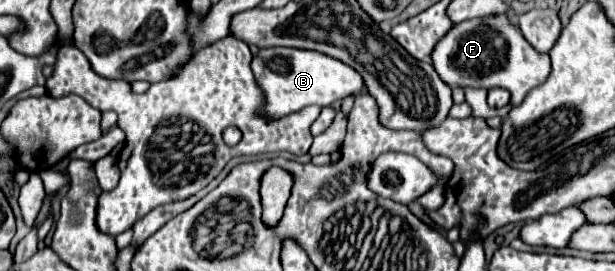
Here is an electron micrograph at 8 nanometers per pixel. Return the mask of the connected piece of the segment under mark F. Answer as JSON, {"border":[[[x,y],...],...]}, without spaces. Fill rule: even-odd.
{"border":[[[504,16],[474,18],[454,24],[454,28],[436,44],[432,62],[448,86],[506,88],[512,94],[512,108],[520,106],[526,94],[546,82],[550,74],[550,56],[536,52]]]}

